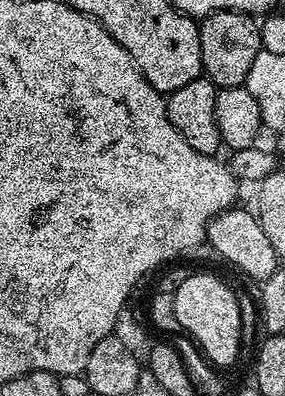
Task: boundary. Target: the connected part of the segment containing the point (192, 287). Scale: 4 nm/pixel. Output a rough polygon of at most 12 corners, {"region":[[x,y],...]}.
{"region":[[189,273],[174,291],[182,330],[216,368],[240,362],[239,295]]}

